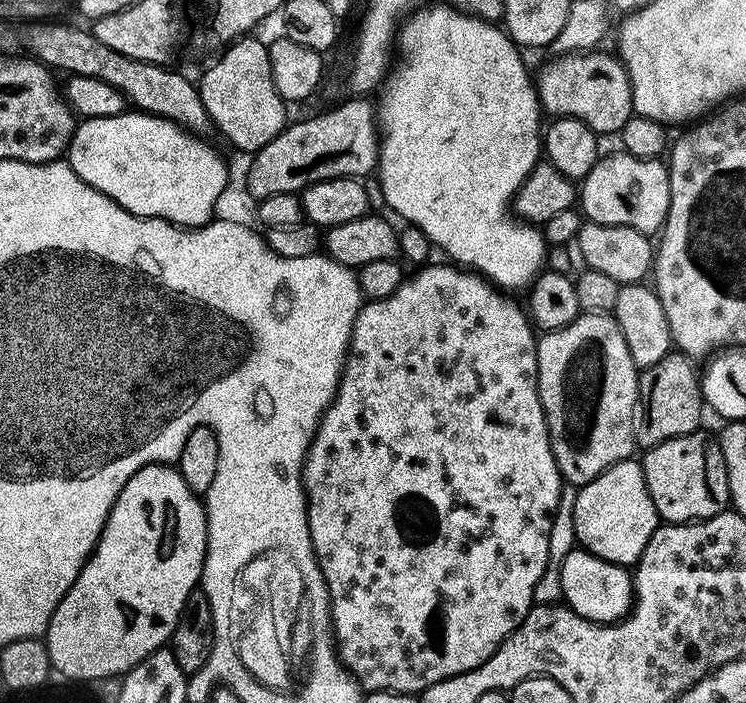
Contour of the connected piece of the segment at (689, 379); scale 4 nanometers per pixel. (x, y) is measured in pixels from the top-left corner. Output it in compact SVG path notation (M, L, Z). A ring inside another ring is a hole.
M673 350L662 358L662 362L654 362L654 366L643 369L639 373L640 385L636 395L636 443L647 450L666 442L670 438L678 438L682 434L690 434L701 427L700 419L706 413L704 393L700 390L701 377L693 361L679 350Z

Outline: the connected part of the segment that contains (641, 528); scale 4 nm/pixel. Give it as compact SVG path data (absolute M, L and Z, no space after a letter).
M620 460L583 485L574 505L574 530L579 547L611 564L635 565L658 526L656 507L644 481L643 463L634 461Z

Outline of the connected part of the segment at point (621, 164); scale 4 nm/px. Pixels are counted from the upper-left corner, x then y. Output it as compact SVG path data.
M625 150L617 151L610 153L609 156L608 153L601 155L596 165L590 170L590 174L584 177L579 185L578 204L583 215L594 224L630 226L645 234L659 233L664 227L664 219L668 216L670 206L670 182L665 161L660 158L644 159L632 156Z

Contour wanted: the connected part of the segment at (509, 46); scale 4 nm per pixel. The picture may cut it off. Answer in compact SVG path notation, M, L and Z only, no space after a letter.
M447 3L444 4L436 4L433 8L421 6L399 25L398 52L399 55L400 52L404 55L404 64L398 65L397 68L395 65L391 69L390 75L384 80L378 92L378 97L380 96L380 104L378 100L378 131L382 137L378 161L380 192L384 195L385 202L401 216L400 220L422 229L432 240L433 245L439 251L441 248L449 256L445 257L453 265L463 266L465 269L483 276L485 280L492 281L501 290L524 287L527 289L545 267L545 235L539 227L513 215L510 205L516 199L516 191L522 186L522 182L542 156L542 123L540 124L542 109L538 90L534 85L533 77L531 80L527 70L524 69L524 60L520 57L521 49L516 41L506 34L503 27L481 20L479 16L469 16L466 12L459 11Z

